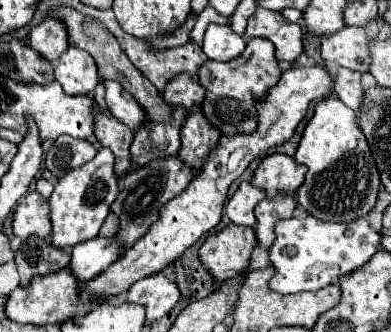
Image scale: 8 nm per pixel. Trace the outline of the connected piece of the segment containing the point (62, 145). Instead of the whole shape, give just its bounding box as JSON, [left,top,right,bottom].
[42,135,96,179]

